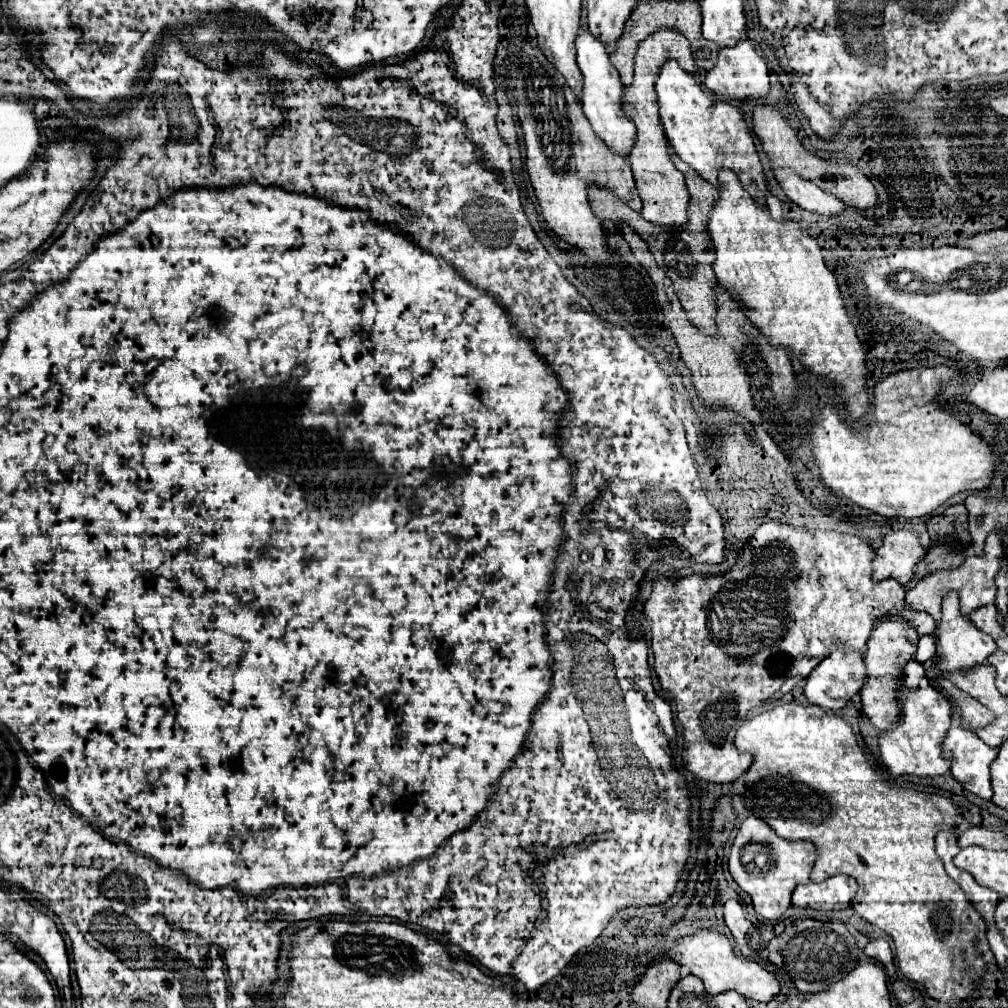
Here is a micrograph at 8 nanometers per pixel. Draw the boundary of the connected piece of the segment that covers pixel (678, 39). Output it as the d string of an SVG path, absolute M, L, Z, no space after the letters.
M661 28L653 34L649 34L645 40L639 42L637 52L635 52L635 72L633 72L633 84L623 88L623 104L621 110L625 112L627 118L637 128L637 138L631 148L629 160L631 160L631 170L635 176L635 184L639 190L639 196L643 200L643 210L641 216L649 220L651 224L657 226L671 226L671 228L681 228L687 220L687 202L689 202L689 192L685 188L685 180L681 172L673 166L669 154L667 154L667 138L663 134L663 128L659 124L657 116L657 94L655 94L655 80L661 64L669 58L675 58L687 72L695 72L695 62L691 54L689 40L681 36L679 30L671 28Z

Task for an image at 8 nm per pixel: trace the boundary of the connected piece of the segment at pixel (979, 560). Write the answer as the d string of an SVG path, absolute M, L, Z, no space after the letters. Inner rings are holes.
M991 532L985 540L983 546L983 554L981 556L969 556L957 570L937 570L931 572L927 576L923 576L921 580L913 582L911 588L907 590L907 606L913 606L917 610L929 612L935 622L941 618L941 600L945 596L947 590L959 590L959 598L961 598L961 612L967 616L971 610L985 606L985 604L993 604L995 602L995 594L997 594L997 586L995 586L995 576L1001 568L1003 562L1003 542L997 536L997 532Z

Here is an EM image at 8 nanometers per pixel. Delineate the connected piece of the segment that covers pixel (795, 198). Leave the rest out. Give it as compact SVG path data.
M773 166L773 176L787 194L787 198L801 208L807 208L817 214L837 214L845 208L841 200L837 200L833 194L827 194L821 190L815 182L801 178L797 172L793 172L789 166Z

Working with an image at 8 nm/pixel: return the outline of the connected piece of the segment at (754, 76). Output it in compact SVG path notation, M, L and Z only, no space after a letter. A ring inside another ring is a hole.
M743 38L735 46L725 46L719 50L717 64L705 74L705 86L729 100L759 100L765 98L769 92L769 70L751 40Z

